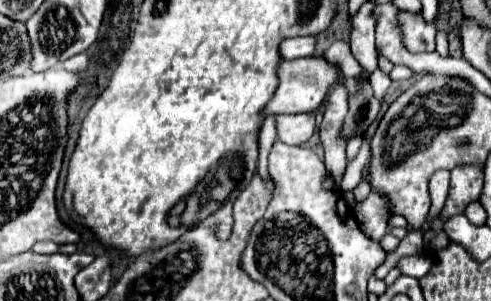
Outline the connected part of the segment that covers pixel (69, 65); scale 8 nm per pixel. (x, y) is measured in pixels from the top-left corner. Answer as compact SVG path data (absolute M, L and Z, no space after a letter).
M80 52L80 54L72 56L72 58L68 58L62 66L64 66L68 72L82 72L82 70L86 70L86 66L88 66L88 54L86 54L86 52Z

